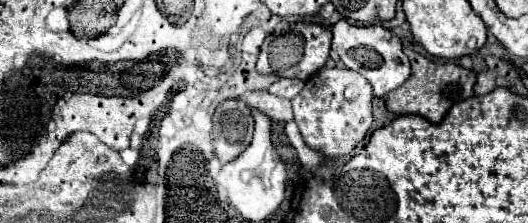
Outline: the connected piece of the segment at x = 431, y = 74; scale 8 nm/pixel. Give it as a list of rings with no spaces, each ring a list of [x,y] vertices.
[[[406,48],[404,52],[412,64],[412,76],[398,90],[394,90],[386,96],[386,108],[390,112],[394,112],[394,114],[418,114],[418,116],[430,120],[432,124],[438,124],[444,118],[444,114],[450,110],[450,106],[474,96],[476,74],[472,70],[466,70],[454,62],[436,64],[436,62],[424,58],[422,54],[410,50],[410,48]]]

